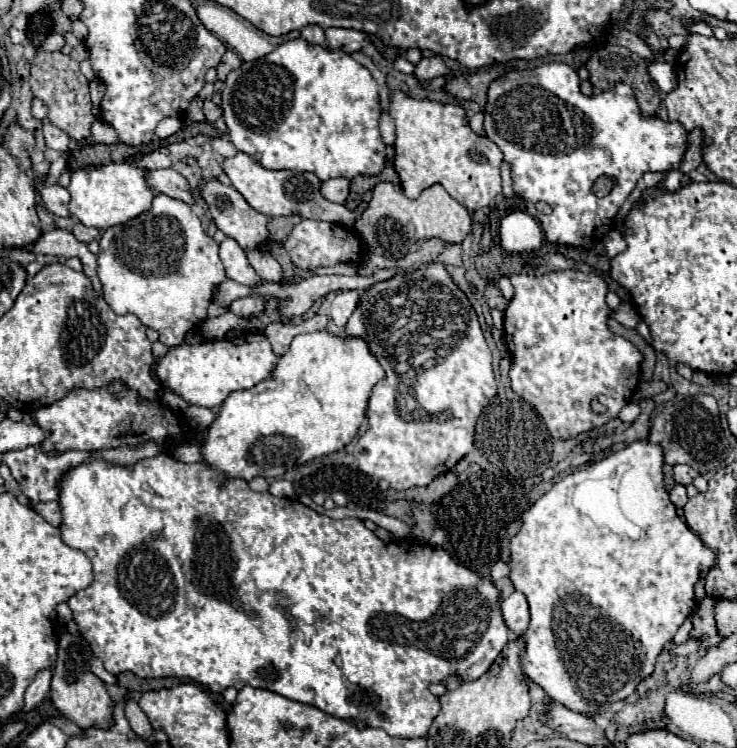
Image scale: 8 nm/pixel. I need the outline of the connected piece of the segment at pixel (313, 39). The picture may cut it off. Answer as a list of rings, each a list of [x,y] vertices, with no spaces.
[[[307,25],[301,29],[301,37],[313,45],[323,45],[325,43],[325,33],[319,25]]]

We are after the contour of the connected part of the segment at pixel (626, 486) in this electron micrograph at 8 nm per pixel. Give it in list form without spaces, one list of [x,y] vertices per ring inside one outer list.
[[[635,441],[627,445],[625,449],[597,461],[591,465],[585,465],[569,475],[565,475],[559,483],[553,485],[549,493],[545,493],[541,499],[537,499],[525,513],[523,513],[523,527],[521,531],[509,541],[509,579],[515,587],[515,591],[523,593],[527,597],[529,609],[531,609],[531,623],[525,633],[525,653],[521,657],[521,667],[525,675],[535,681],[555,703],[561,703],[563,707],[595,717],[605,707],[611,707],[617,701],[627,699],[637,685],[649,677],[655,669],[655,661],[659,653],[665,649],[667,643],[671,643],[673,635],[677,633],[679,625],[685,621],[685,617],[693,611],[695,595],[693,585],[699,581],[701,573],[711,569],[715,563],[715,553],[709,547],[703,547],[703,541],[685,525],[685,521],[679,519],[675,505],[669,501],[669,493],[663,487],[663,451],[659,445],[653,445],[649,441]]]

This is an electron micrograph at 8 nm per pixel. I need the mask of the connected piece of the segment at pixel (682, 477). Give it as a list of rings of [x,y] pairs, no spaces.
[[[675,465],[673,467],[673,477],[677,483],[683,483],[683,485],[691,485],[691,481],[697,477],[699,473],[695,469],[691,469],[689,465]]]

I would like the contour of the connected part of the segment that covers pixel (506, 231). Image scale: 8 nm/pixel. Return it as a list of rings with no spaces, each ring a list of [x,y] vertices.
[[[513,211],[501,219],[499,225],[501,249],[507,253],[531,255],[543,245],[543,233],[535,231],[531,235],[531,215],[523,211]]]

